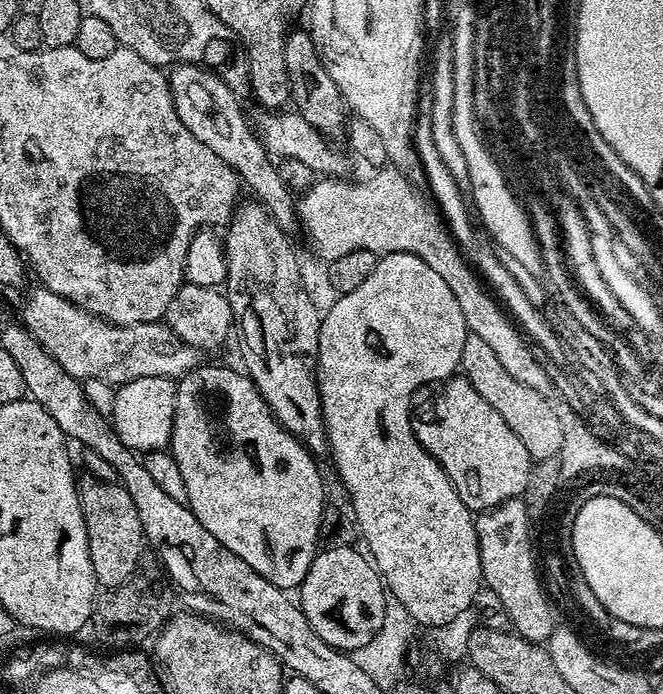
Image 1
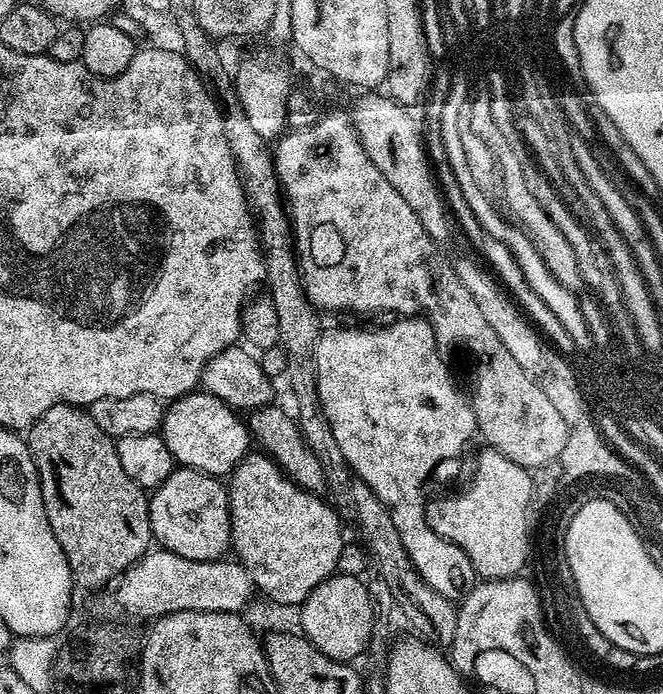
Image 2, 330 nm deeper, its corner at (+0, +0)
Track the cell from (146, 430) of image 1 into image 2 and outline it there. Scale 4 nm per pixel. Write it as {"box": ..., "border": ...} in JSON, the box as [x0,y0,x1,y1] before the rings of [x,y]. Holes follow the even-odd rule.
{"box":[159,390,250,478],"border":[[[193,390],[165,407],[159,435],[177,465],[224,478],[242,463],[250,451],[249,427],[238,417],[237,410],[218,397],[205,390]]]}

